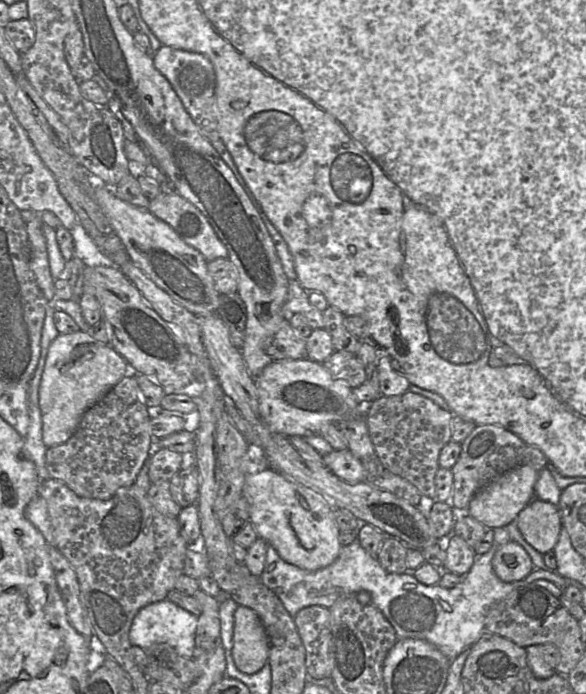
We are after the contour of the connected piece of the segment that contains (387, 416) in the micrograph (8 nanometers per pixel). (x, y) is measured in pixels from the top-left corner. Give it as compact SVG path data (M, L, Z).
M407 391L397 396L380 396L364 407L364 417L374 450L382 465L391 473L413 484L423 497L436 501L435 475L441 449L451 441L453 413L437 406L432 400Z

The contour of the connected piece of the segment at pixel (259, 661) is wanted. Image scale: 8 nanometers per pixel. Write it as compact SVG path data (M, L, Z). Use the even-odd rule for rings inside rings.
M239 605L234 613L233 661L241 672L255 674L269 659L270 645L257 613Z

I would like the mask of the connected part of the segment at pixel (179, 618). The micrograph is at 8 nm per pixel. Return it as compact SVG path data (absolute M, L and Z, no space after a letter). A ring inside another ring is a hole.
M164 599L142 607L135 615L129 631L131 645L143 650L154 644L166 643L185 658L192 658L195 651L195 635L197 628L197 616L184 610L174 602Z

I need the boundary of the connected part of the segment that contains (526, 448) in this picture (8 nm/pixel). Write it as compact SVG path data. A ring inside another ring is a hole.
M493 424L477 425L461 443L459 459L451 469L453 490L450 503L457 513L465 513L474 495L504 473L525 465L540 472L548 463L540 449L525 443L505 428Z

